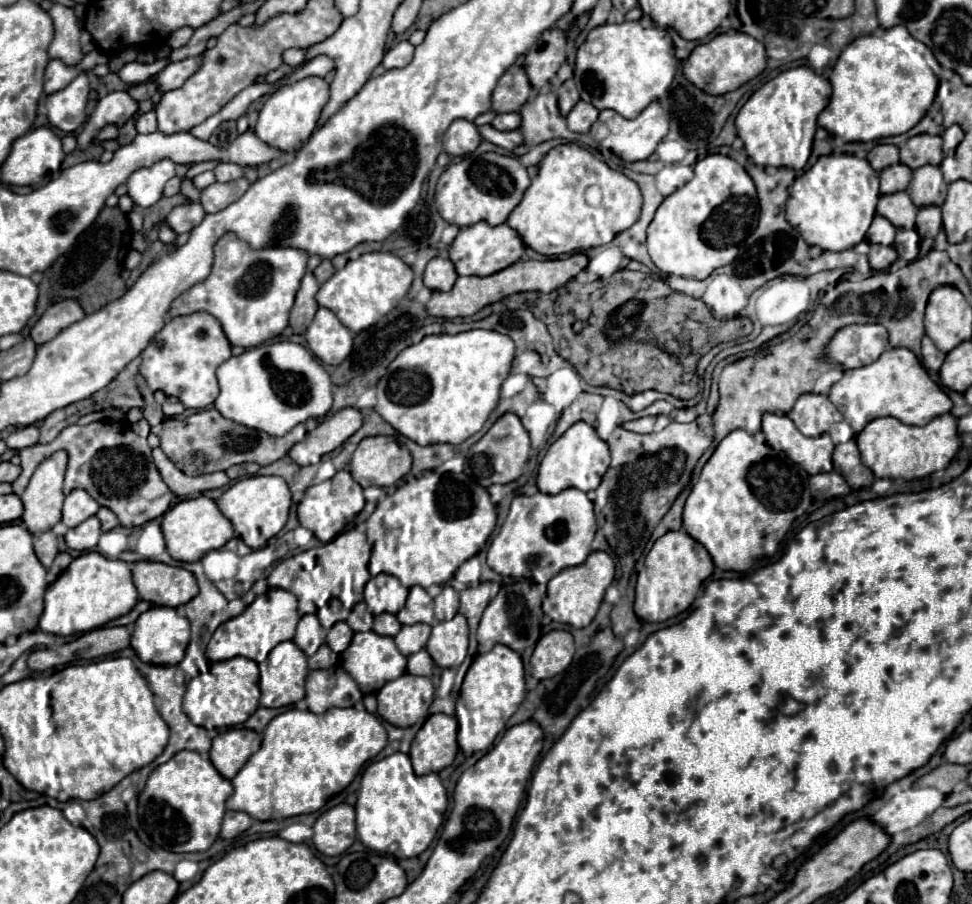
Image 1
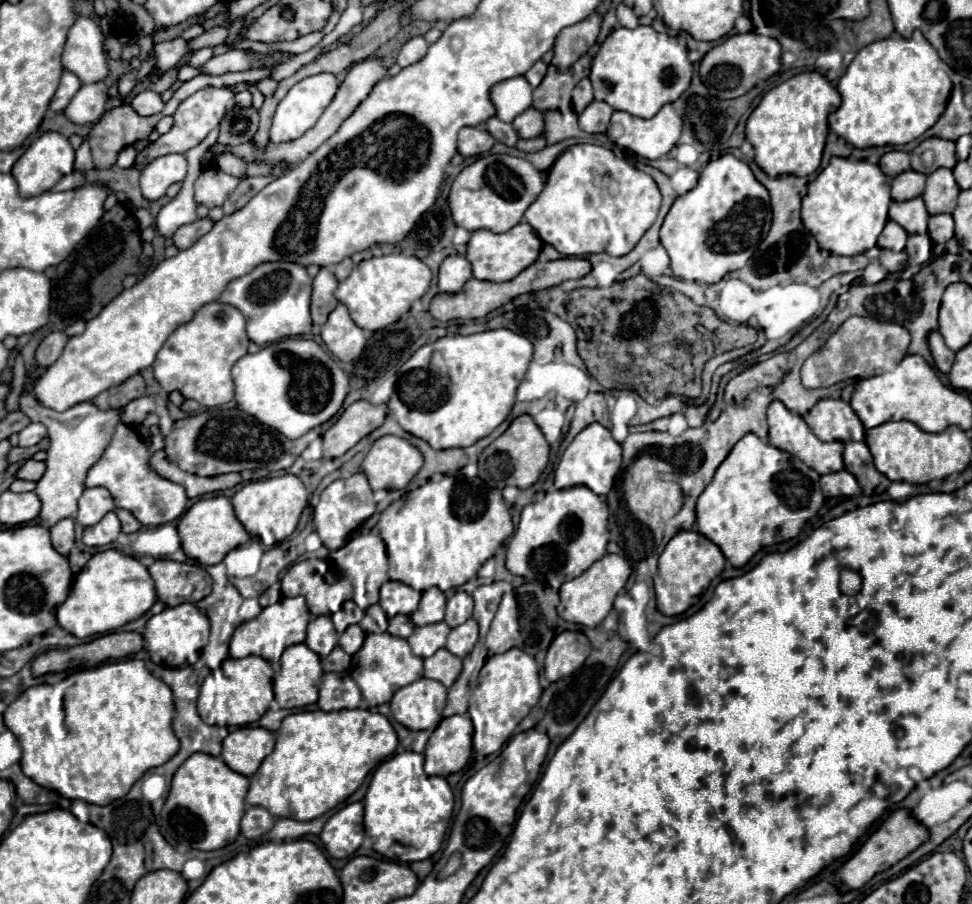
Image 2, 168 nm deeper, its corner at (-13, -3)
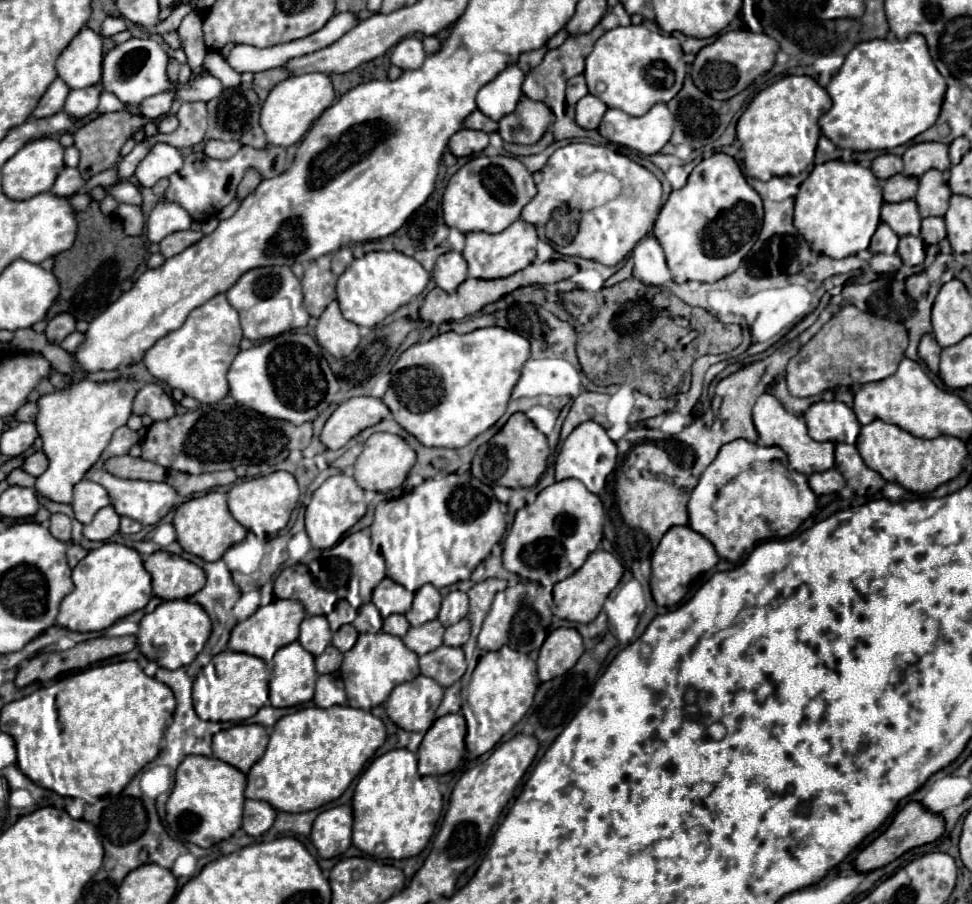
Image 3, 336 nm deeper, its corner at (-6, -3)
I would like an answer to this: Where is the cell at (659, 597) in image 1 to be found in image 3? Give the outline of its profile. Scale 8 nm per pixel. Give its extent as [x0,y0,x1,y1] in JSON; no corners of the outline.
[651,526,719,606]

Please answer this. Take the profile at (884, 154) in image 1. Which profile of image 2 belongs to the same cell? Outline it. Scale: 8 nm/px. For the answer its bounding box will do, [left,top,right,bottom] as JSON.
[880,150,910,178]

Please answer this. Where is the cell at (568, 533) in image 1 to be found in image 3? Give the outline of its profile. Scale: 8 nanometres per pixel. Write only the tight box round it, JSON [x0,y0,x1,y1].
[503,478,605,588]

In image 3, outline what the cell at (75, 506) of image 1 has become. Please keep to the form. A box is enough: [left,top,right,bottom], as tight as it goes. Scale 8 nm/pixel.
[71,478,109,524]

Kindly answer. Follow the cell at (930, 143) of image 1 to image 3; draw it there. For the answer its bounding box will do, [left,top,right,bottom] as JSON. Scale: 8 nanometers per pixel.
[903,142,951,178]

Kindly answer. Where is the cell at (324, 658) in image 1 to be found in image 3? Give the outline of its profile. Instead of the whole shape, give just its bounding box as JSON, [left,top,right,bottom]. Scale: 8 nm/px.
[315,646,343,674]

